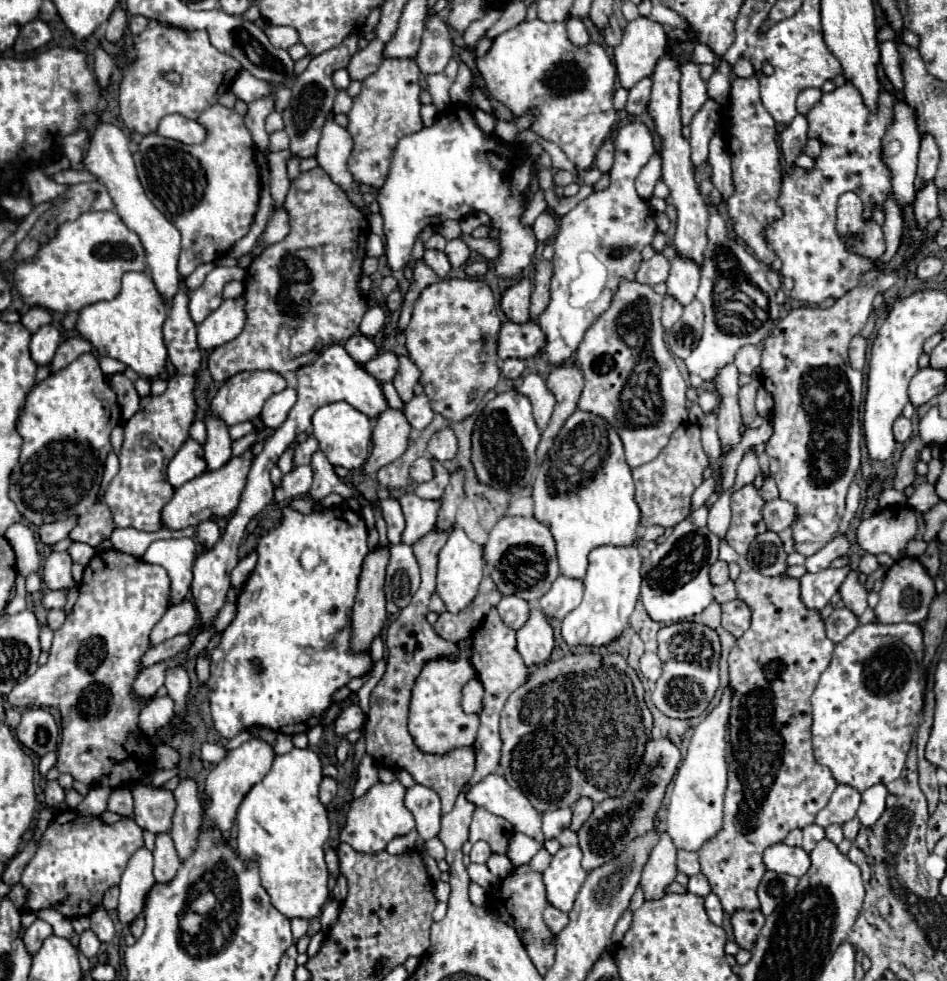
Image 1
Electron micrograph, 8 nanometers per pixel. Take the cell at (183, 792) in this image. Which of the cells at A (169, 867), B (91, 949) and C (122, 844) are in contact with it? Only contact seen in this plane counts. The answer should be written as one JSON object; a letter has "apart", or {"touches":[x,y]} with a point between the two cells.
{"A":{"touches":[174,846]},"B":"apart","C":"apart"}

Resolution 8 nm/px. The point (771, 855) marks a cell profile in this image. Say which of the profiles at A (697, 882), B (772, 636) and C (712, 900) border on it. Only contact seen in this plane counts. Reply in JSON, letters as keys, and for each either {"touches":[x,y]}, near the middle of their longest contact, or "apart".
{"A":"apart","B":{"touches":[765,850]},"C":"apart"}

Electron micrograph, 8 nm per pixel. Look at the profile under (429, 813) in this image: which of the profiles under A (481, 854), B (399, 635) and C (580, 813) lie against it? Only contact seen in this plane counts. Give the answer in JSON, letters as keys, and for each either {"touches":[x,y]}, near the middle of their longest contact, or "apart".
{"A":"apart","B":{"touches":[430,788]},"C":"apart"}

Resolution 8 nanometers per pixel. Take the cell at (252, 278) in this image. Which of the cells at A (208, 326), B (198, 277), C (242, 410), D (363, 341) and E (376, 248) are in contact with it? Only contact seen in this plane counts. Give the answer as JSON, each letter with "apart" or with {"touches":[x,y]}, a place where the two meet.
{"A":{"touches":[241,330]},"B":"apart","C":{"touches":[256,370]},"D":{"touches":[349,337]},"E":{"touches":[366,243]}}

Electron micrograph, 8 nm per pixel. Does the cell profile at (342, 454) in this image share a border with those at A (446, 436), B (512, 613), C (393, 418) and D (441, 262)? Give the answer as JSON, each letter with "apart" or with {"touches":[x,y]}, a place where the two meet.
{"A":"apart","B":"apart","C":{"touches":[371,444]},"D":"apart"}

